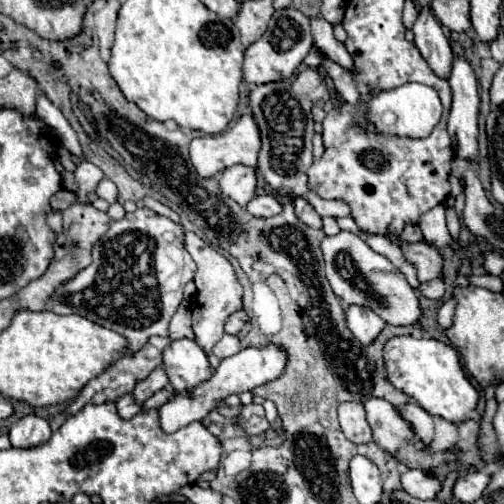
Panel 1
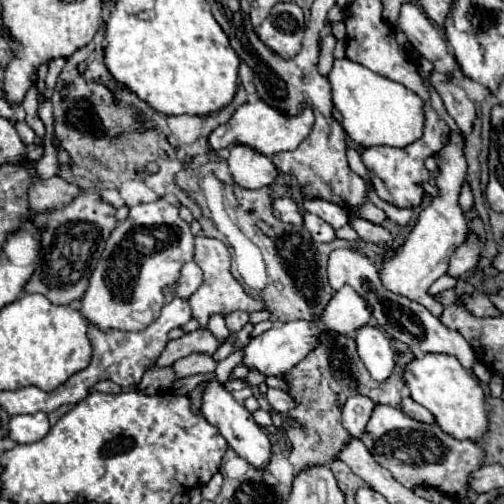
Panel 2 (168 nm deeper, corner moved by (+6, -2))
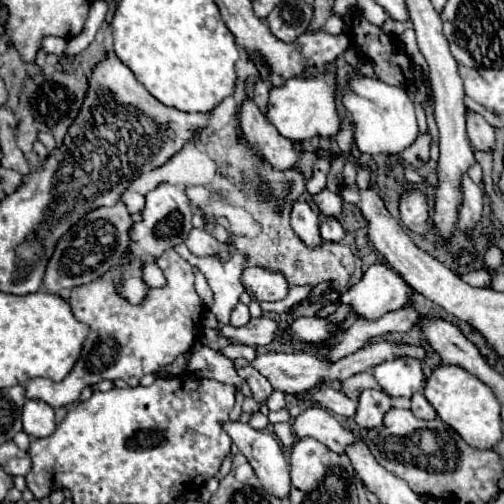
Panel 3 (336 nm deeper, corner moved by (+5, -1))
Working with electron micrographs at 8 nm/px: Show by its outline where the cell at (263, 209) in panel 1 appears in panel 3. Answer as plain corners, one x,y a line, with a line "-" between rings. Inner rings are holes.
294,202
290,212
290,226
292,230
308,244
318,246
322,242
318,232
318,210
314,210
308,202

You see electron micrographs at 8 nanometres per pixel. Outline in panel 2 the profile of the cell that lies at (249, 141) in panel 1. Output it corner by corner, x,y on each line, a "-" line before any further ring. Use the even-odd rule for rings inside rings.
259,99
257,103
241,105
225,125
219,125
211,133
209,145
211,145
211,149
219,151
219,149
229,147
237,141
249,141
249,145
253,145
253,149
261,149
261,153
275,155
279,151
297,149
297,145
311,133
313,123
315,123
315,117
313,117
313,111
309,107
305,107
297,115
289,115
277,107
271,107
263,99

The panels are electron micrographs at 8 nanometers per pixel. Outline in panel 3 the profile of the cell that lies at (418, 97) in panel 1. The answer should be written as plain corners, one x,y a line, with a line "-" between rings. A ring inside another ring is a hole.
354,72
344,86
342,104
356,124
354,142
362,154
398,154
408,148
418,136
414,102
398,86
388,86
378,78

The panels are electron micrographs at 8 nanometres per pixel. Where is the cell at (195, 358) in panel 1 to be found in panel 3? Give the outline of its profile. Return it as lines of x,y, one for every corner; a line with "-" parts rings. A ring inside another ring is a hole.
224,422
222,428
246,456
262,486
270,494
286,498
290,492
290,466
278,440
270,432
254,430
246,422

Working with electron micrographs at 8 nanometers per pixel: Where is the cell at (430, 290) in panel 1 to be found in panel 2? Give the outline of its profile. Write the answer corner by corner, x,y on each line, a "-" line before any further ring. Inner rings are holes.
469,231
467,235
467,241
461,243
455,253
451,255
451,261
449,261
449,275
453,277
461,277
463,273
467,273
469,269
475,267
475,263
479,261
479,255
481,255
481,245
479,245
479,237

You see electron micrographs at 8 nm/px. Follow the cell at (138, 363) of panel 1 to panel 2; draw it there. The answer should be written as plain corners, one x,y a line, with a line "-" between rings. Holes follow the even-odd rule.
199,329
193,333
187,333
181,339
169,341
169,345
165,347
165,353
161,353
161,357
155,361
159,367
165,365
173,365
177,359
187,357
191,353
209,353
213,355
219,349
221,341
209,331
209,329

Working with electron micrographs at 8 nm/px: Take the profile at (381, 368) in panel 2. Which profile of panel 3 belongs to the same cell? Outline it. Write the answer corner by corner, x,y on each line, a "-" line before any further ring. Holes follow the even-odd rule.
402,356
402,360
392,360
386,364
378,364
372,368
376,382
390,396
410,398
424,386
424,374
418,360
410,360

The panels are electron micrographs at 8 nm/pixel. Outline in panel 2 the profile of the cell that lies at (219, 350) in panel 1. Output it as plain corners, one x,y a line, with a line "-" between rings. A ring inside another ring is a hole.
215,313
215,315
211,315
209,317
209,331
215,335
215,337
221,337
221,339
227,339
231,333
229,333
229,329
227,329
227,325
225,325
225,317
223,315
219,315
219,313

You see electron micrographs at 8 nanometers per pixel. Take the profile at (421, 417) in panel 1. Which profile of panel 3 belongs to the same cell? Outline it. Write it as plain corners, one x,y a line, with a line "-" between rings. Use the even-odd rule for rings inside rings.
416,392
412,396
412,408
410,410
414,412
414,416
418,416
422,420
434,420
436,418
436,410
428,404
428,400
424,398
422,392

